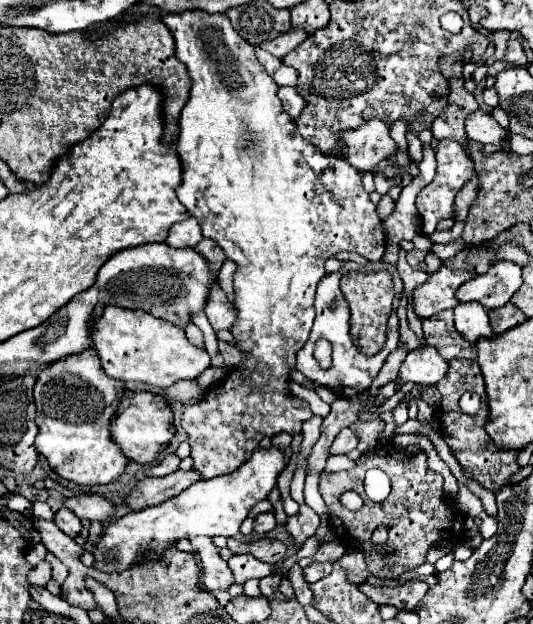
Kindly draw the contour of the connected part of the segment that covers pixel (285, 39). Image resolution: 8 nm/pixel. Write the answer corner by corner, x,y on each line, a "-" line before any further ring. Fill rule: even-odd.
291,30
287,34
281,34
277,36
275,40
271,42
263,42
261,48
265,48
269,54
277,56
277,58
285,58
293,48
297,48
303,40
307,38
307,34
303,30

